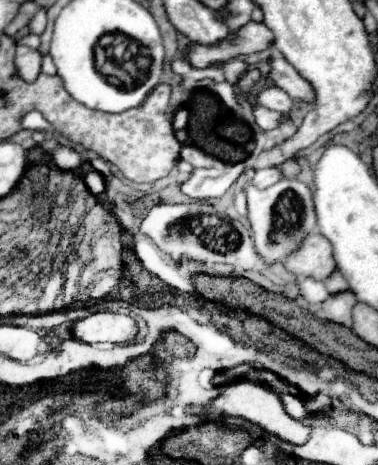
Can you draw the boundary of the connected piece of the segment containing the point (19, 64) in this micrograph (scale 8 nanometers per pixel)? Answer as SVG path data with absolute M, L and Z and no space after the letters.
M18 46L16 50L16 70L22 80L36 80L40 74L40 60L42 54L38 50L32 50L28 46Z

